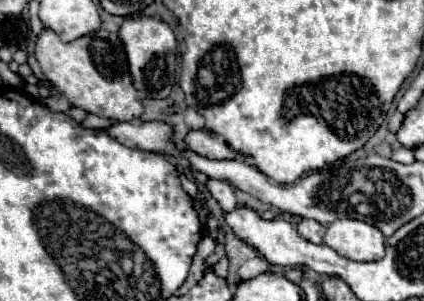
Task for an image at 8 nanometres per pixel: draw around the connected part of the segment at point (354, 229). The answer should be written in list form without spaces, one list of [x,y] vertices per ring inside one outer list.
[[[338,219],[328,225],[324,243],[352,261],[378,261],[384,257],[386,237],[358,219]]]

